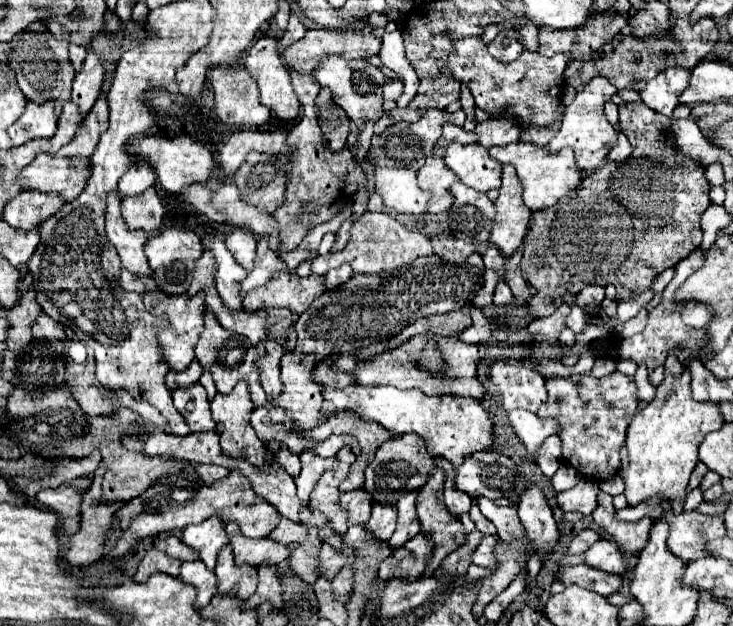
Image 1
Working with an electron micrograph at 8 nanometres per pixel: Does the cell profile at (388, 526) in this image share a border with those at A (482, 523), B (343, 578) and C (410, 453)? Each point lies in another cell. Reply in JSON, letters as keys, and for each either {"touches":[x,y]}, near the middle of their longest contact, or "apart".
{"A":"apart","B":"apart","C":{"touches":[384,503]}}

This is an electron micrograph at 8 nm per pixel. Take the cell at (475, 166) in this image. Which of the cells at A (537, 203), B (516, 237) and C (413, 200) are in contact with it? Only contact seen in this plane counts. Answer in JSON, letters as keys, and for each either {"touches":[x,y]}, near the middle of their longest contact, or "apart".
{"A":{"touches":[494,158]},"B":{"touches":[501,177]},"C":"apart"}

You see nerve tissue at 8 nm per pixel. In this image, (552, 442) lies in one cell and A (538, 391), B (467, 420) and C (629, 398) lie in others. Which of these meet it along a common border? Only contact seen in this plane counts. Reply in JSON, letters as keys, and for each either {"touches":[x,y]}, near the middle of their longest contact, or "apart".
{"A":"apart","B":"apart","C":{"touches":[561,446]}}

